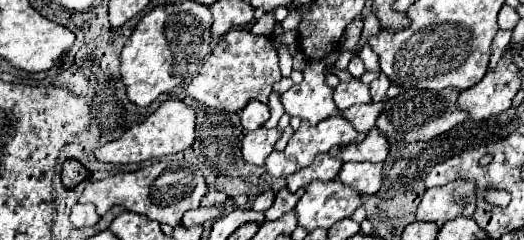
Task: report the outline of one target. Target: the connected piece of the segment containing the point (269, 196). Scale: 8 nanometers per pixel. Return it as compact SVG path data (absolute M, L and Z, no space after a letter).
M265 191L265 193L261 193L255 201L253 201L253 209L255 211L267 211L271 205L273 205L273 201L275 201L275 191Z

